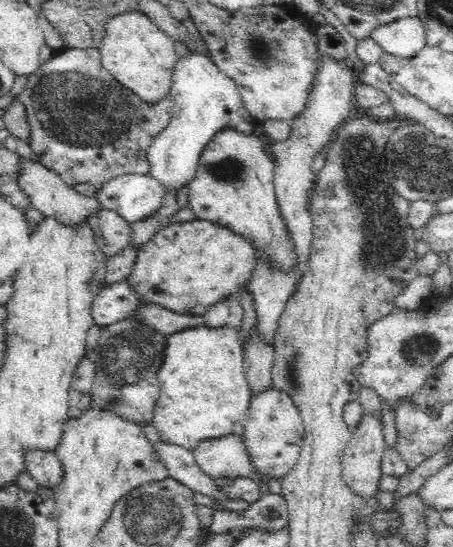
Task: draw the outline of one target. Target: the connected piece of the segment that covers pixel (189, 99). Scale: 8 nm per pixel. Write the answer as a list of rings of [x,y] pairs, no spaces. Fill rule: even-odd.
[[[208,50],[191,52],[187,57],[176,60],[169,95],[175,102],[172,118],[166,128],[153,138],[147,150],[150,163],[147,175],[155,178],[165,188],[165,197],[153,215],[130,224],[131,244],[138,249],[142,249],[159,230],[166,228],[166,220],[181,209],[176,203],[176,193],[194,178],[202,150],[214,138],[214,134],[228,128],[242,134],[252,134],[256,125],[254,117],[245,109],[236,83],[215,65]]]

